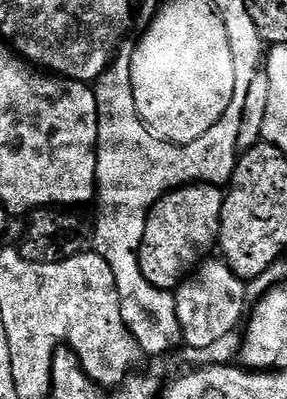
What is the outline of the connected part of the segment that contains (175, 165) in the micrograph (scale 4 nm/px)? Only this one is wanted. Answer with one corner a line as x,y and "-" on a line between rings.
123,52
115,55
114,61
108,69
96,79
96,111
98,112
98,140
96,141
96,188
100,215
96,218
96,246
95,253
100,254
110,264
110,272
114,272
114,280
118,284
118,296
122,304
122,320
126,328
134,336
145,355
168,354
182,342
182,328
178,324
176,311
176,296
171,290
159,290
142,276
140,267
140,241
146,228
148,213
152,205
171,190
178,190
182,186
205,184
209,186
227,187
232,180
232,173
236,171
236,163
241,150
238,146
239,128
242,123
240,102
236,106
229,106
221,119
213,125
204,136
200,136
192,143
176,145
165,142
156,137
149,130
147,123
140,118
135,108
134,88
131,86
131,53

